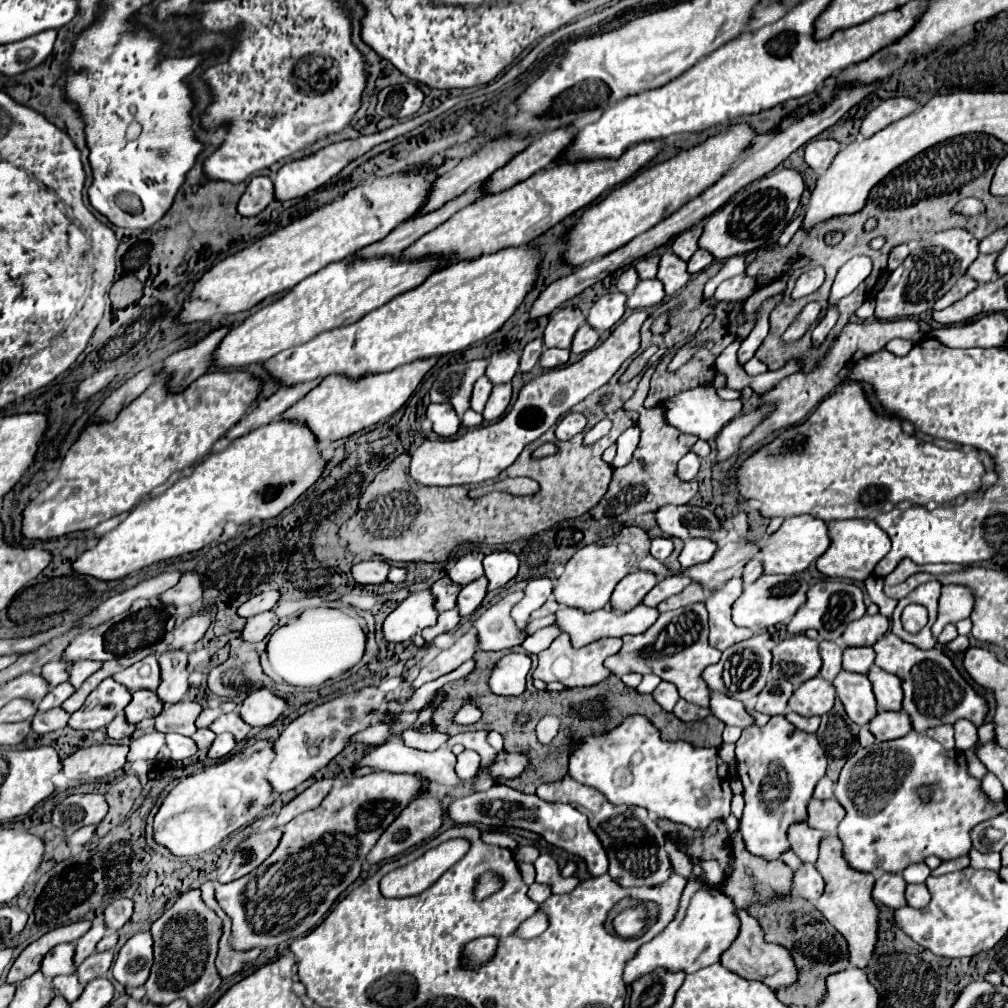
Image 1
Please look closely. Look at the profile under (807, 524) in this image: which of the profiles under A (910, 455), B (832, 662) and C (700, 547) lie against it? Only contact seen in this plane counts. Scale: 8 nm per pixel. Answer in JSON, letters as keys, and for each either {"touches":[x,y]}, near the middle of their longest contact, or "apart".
{"A":{"touches":[809,515]},"B":"apart","C":"apart"}

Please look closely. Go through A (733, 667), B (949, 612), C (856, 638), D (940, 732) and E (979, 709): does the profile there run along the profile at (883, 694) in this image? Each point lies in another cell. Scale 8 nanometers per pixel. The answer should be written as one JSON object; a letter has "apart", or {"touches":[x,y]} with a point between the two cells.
{"A":"apart","B":"apart","C":"apart","D":"apart","E":{"touches":[897,677]}}

